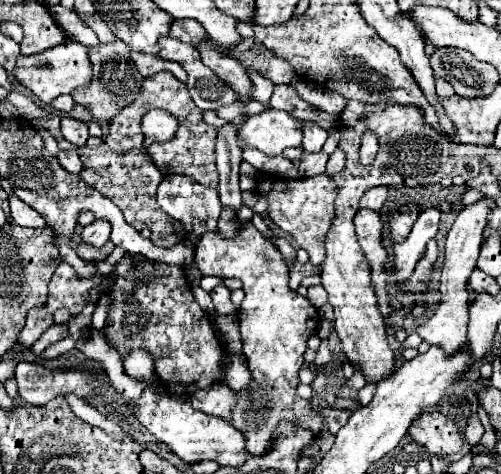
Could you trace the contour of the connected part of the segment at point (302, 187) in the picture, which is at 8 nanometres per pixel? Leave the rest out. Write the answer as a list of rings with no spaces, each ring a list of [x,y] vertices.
[[[336,149],[328,159],[326,170],[322,175],[308,177],[308,179],[282,179],[282,177],[256,177],[258,185],[256,191],[264,195],[270,203],[268,217],[286,233],[294,237],[300,249],[310,255],[310,263],[320,265],[324,263],[324,235],[328,233],[332,219],[334,219],[334,199],[336,199],[336,185],[331,176],[345,168],[346,155],[344,151]]]

